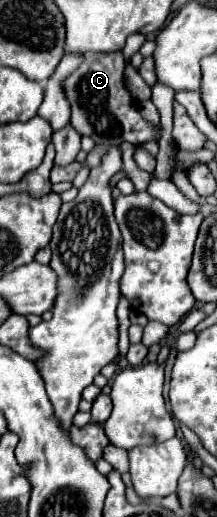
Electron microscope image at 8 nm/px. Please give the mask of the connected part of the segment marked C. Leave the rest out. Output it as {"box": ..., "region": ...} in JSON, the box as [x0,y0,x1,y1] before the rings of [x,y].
{"box":[62,53,160,145],"region":[[[122,53],[90,55],[62,83],[64,95],[72,109],[70,125],[80,135],[88,135],[102,145],[118,145],[124,141],[132,145],[142,145],[148,141],[156,141],[156,131],[160,129],[158,125],[142,119],[136,101],[124,85],[124,67],[126,63]]]}

